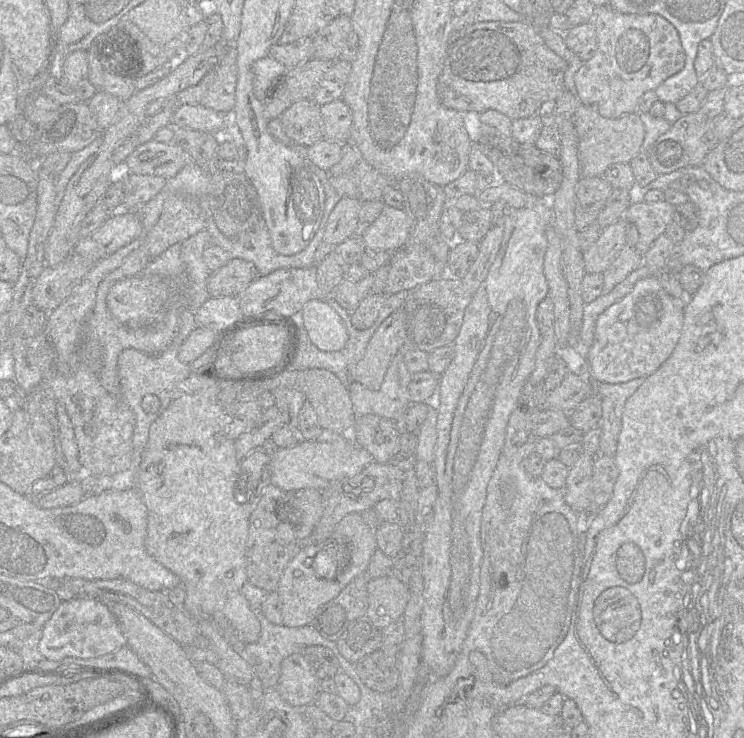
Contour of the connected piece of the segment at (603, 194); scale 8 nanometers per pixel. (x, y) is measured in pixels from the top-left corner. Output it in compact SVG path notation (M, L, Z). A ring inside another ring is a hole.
M602 176L581 177L575 191L575 225L578 232L597 223L613 189Z

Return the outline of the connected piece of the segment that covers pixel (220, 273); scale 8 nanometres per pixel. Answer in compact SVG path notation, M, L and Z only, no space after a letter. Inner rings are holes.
M232 258L227 264L211 273L207 289L212 297L237 296L256 277L255 265L241 258Z

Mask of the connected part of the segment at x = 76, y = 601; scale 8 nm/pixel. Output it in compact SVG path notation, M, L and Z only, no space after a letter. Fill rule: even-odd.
M74 597L62 601L42 627L38 644L41 655L51 661L64 658L90 659L114 652L126 644L120 626L107 605L91 597Z

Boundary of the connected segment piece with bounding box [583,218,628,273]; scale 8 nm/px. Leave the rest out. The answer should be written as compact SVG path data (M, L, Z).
M619 219L602 229L597 241L583 251L586 273L603 273L627 245L628 223Z

